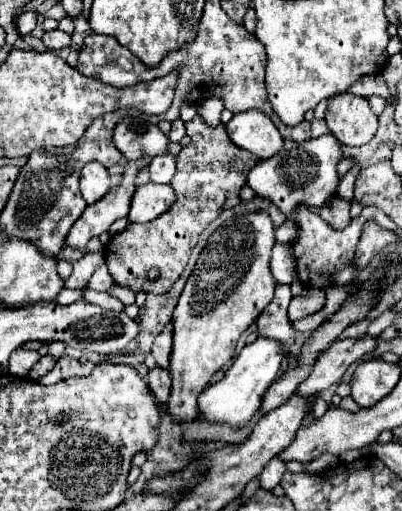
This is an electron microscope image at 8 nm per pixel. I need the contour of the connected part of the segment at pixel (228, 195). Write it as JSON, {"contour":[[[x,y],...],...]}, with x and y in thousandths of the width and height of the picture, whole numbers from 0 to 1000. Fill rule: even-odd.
{"contour":[[[488,225],[473,241],[463,241],[463,264],[473,264],[478,280],[443,299],[443,335],[428,350],[428,366],[443,389],[438,401],[383,432],[338,436],[338,448],[318,444],[308,452],[318,468],[303,468],[303,460],[299,468],[274,468],[259,487],[264,519],[284,550],[303,562],[323,562],[333,573],[348,566],[363,573],[413,573],[453,538],[498,456],[557,409],[557,393],[562,409],[577,409],[597,397],[592,378],[612,358],[622,331],[607,331],[607,295],[577,284],[572,268],[557,260],[557,245],[517,249],[502,229]],[[373,526],[393,526],[398,538],[388,550],[368,546]]]}

